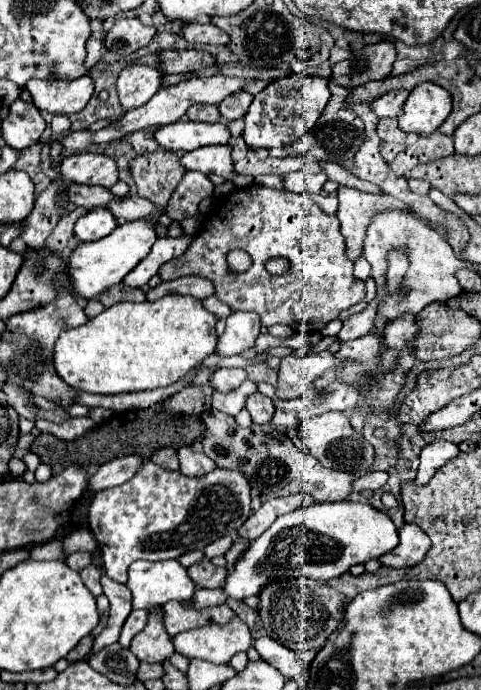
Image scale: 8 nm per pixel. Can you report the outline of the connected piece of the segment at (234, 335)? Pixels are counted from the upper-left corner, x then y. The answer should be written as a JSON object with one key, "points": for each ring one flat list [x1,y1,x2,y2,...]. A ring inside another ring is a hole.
{"points":[[234,311,226,319,226,331,218,339,216,351,224,357,230,355,240,355,246,349,254,347,256,337,260,335,260,317,258,313,248,313,248,311]]}

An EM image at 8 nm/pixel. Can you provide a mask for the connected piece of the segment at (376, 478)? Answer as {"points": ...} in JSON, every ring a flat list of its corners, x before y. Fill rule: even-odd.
{"points":[[372,471,372,473,366,473,364,477,358,477,358,479,352,483,352,489,354,489,356,493,360,493,360,491,364,491,364,489,378,491,378,489,382,489,382,485,386,483,386,479,388,479,388,473,384,473,384,471]]}

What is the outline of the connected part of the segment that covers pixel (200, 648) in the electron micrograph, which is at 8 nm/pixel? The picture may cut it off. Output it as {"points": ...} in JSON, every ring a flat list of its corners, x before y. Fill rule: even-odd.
{"points":[[232,617,228,623,208,623,198,629,178,633,174,647,188,659,204,659,216,665,228,665,230,659,246,651,252,645,248,625,240,617]]}

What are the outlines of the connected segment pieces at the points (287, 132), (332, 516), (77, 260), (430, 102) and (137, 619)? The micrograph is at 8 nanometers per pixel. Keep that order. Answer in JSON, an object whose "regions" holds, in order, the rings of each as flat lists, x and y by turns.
{"regions":[[[292,73,284,79,272,81,266,89,262,89,254,97,254,101,244,117,246,129,244,129,242,137,244,137,246,145,252,149,260,149,260,147,272,149,272,147,284,147,284,145,298,141,302,135,306,135,314,127,316,119,322,115,330,97,332,95,328,91,328,79,324,79,324,77]],[[338,501,304,505,292,513,280,515,238,559,226,579,224,593,228,599,244,599,276,577,310,577,328,581,346,573,356,563,366,563,390,553,398,545,398,529,388,513,368,503]],[[136,219,136,221,126,221,124,225,118,225,104,239,78,245,72,253,72,257,68,259,70,283,72,283,74,293,78,293,80,297,92,299,92,297,100,295,106,287,120,283,150,253,156,239,158,239,156,221,154,219]],[[422,83,406,99,398,123,404,133,432,135,446,121,450,111,452,111,450,93,440,85]],[[140,609,140,611,132,611,132,613,128,615,128,619,126,619,124,627,122,627,122,633,120,633,120,641,118,641,124,649,128,649,132,637,138,635,138,631,142,631,142,629,146,627,146,621,148,621,148,617,150,617,148,613,150,613,148,609]]]}

